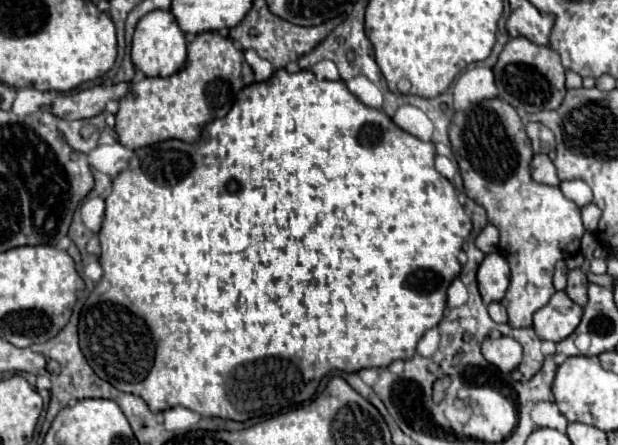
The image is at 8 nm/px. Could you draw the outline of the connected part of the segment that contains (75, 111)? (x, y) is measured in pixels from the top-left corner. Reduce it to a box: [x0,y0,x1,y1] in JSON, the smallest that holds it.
[50,83,128,119]

